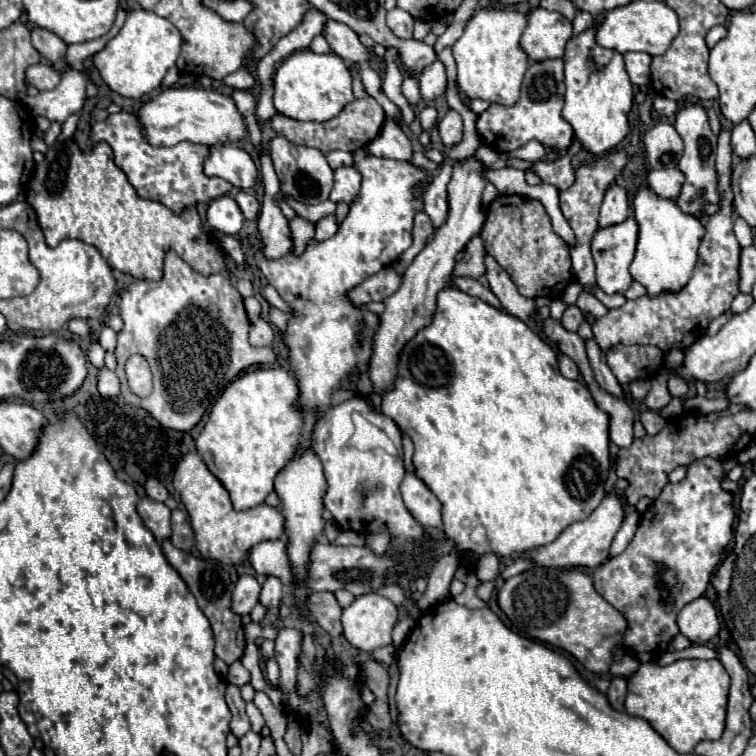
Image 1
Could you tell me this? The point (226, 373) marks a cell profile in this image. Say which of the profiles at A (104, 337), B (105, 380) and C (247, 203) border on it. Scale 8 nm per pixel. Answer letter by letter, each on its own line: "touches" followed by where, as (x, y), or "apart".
A: touches (116, 342)
B: touches (118, 380)
C: apart

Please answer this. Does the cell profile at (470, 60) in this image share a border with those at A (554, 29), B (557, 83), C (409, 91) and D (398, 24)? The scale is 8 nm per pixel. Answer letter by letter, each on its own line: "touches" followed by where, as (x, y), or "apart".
A: touches (520, 39)
B: touches (519, 90)
C: apart
D: apart

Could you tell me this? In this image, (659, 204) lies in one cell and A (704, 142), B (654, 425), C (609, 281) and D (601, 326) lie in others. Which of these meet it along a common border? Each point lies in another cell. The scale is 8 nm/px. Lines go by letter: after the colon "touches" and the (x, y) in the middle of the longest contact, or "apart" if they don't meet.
A: touches (683, 210)
B: apart
C: touches (635, 246)
D: touches (690, 275)

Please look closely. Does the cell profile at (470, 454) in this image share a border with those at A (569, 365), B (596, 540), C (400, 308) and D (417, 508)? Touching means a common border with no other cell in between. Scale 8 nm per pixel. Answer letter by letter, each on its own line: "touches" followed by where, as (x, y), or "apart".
A: touches (563, 374)
B: touches (565, 528)
C: touches (412, 338)
D: touches (433, 493)

